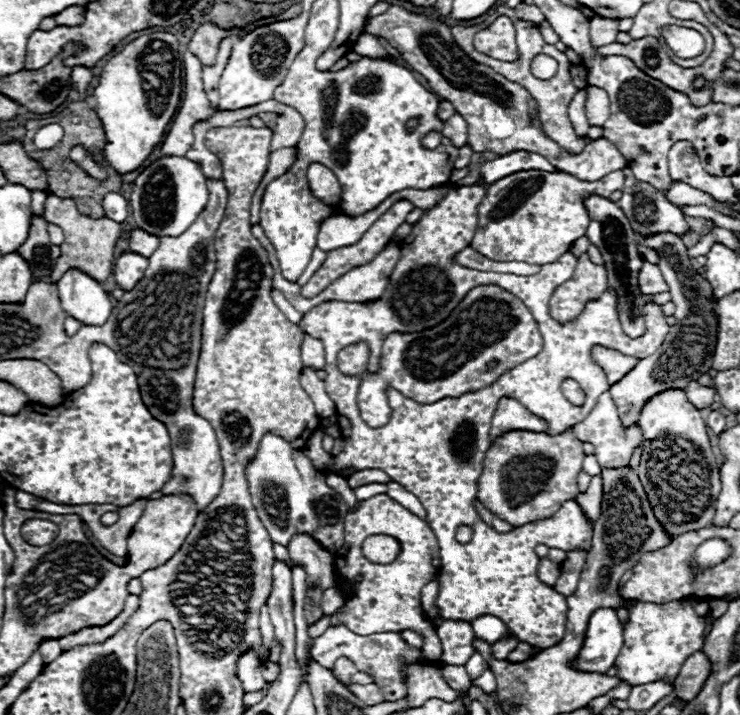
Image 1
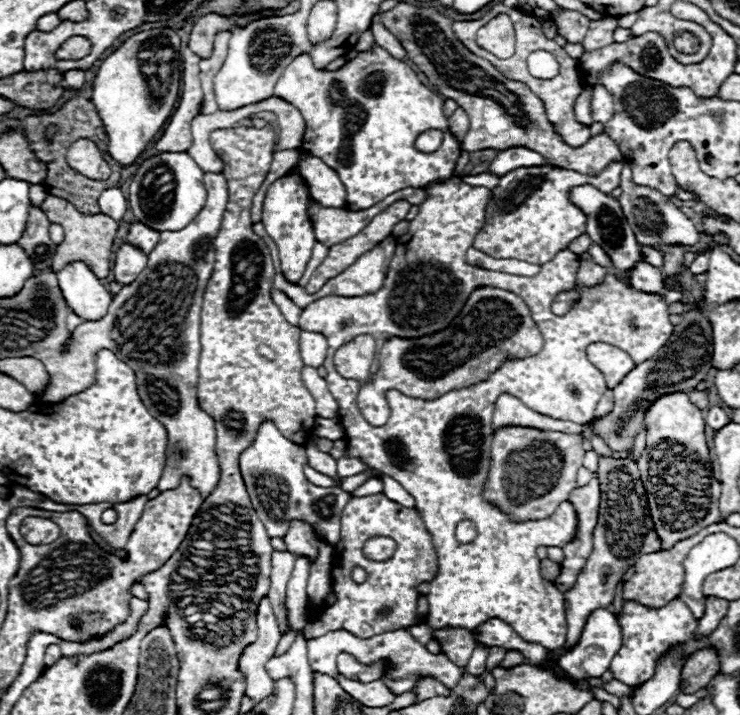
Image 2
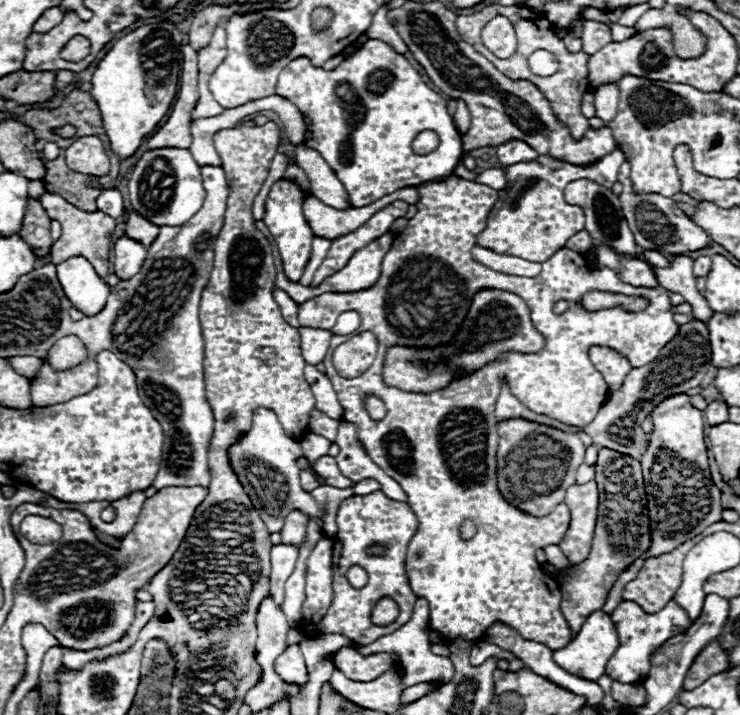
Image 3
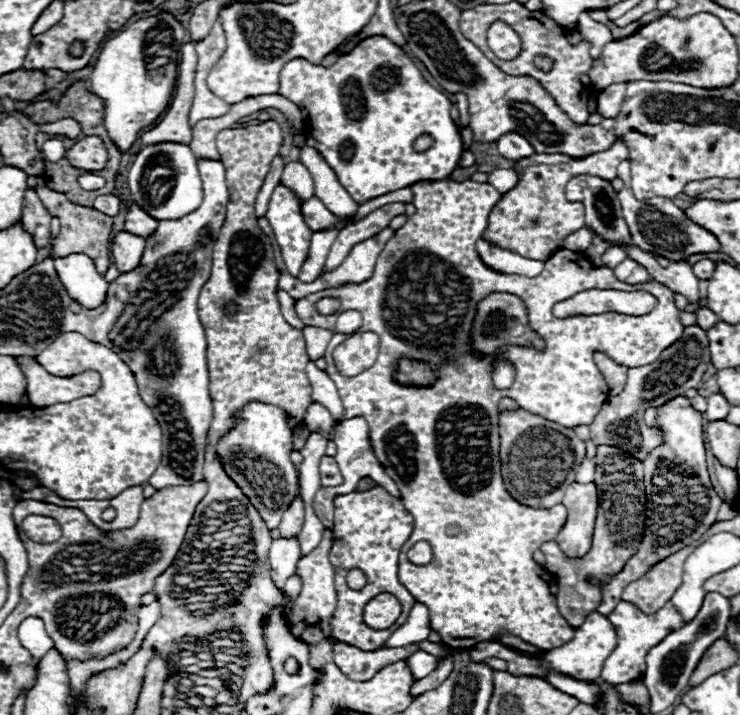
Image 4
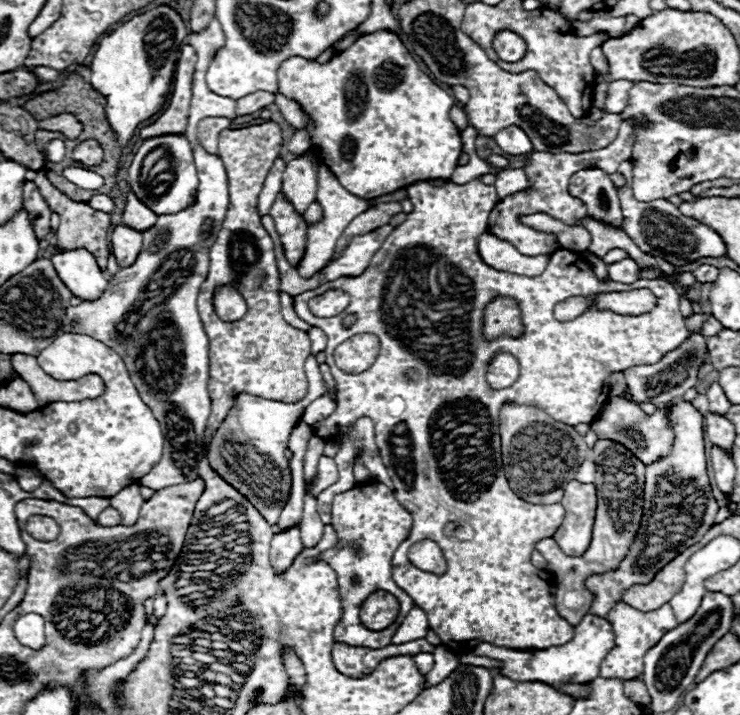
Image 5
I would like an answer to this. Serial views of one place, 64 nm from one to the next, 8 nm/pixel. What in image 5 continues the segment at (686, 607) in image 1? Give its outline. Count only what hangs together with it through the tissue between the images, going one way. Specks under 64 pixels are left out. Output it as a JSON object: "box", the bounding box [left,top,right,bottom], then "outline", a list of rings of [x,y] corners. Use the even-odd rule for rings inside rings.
{"box":[600,602,678,680],"outline":[[[618,602],[612,610],[610,616],[606,616],[606,620],[610,620],[614,634],[616,634],[616,646],[610,650],[610,656],[606,656],[606,660],[602,662],[600,668],[600,676],[602,678],[620,678],[620,680],[634,680],[642,674],[644,670],[644,654],[658,644],[658,640],[670,630],[678,626],[678,620],[670,608],[670,604],[664,604],[662,608],[654,610],[654,612],[640,612],[636,608],[632,608],[630,604]]]}

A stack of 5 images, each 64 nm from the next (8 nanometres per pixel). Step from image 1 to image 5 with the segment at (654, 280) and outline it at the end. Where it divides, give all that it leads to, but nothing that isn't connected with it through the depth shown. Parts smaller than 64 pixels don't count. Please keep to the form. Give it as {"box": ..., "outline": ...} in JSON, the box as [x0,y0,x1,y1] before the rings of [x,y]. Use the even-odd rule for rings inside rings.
{"box":[608,258,640,284],"outline":[[[624,258],[616,264],[610,264],[608,266],[608,274],[612,280],[618,280],[622,284],[632,284],[636,280],[640,280],[640,266],[630,260],[630,258]]]}

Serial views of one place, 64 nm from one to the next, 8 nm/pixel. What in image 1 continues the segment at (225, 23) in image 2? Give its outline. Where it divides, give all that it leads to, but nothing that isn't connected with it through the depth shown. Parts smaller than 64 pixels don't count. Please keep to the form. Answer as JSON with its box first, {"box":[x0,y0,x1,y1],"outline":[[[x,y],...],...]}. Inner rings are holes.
{"box":[188,24,226,66],"outline":[[[202,24],[190,44],[188,44],[188,50],[194,52],[194,56],[198,56],[198,60],[204,64],[204,66],[212,66],[216,62],[216,54],[218,54],[218,46],[220,42],[226,38],[226,32],[216,28],[214,24]]]}

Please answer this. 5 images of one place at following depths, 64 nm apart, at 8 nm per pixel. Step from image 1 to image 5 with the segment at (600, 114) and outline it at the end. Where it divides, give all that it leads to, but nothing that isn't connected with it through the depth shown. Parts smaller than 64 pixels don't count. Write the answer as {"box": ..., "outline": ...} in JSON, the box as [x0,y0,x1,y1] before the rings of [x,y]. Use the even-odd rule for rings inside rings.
{"box":[604,80,634,114],"outline":[[[614,80],[612,84],[608,84],[608,96],[604,102],[604,112],[612,112],[618,114],[622,112],[622,108],[628,102],[628,90],[634,86],[632,80]]]}

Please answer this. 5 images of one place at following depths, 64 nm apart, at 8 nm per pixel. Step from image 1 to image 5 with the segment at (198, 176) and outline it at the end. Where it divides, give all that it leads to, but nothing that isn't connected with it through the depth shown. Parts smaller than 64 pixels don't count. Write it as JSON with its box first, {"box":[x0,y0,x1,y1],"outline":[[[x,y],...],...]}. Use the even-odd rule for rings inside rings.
{"box":[128,136,198,216],"outline":[[[158,136],[144,140],[138,148],[130,170],[128,170],[128,184],[132,192],[146,204],[156,216],[162,214],[176,214],[190,204],[196,202],[198,190],[198,172],[192,158],[192,148],[186,136]]]}

